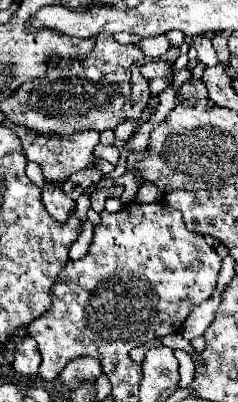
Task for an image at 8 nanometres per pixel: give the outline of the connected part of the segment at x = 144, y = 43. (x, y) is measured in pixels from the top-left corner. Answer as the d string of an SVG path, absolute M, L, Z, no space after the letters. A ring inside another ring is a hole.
M158 35L158 37L152 37L152 39L142 39L142 41L138 41L136 47L138 47L146 57L158 59L158 57L162 57L162 55L170 49L170 41L168 41L164 35Z

